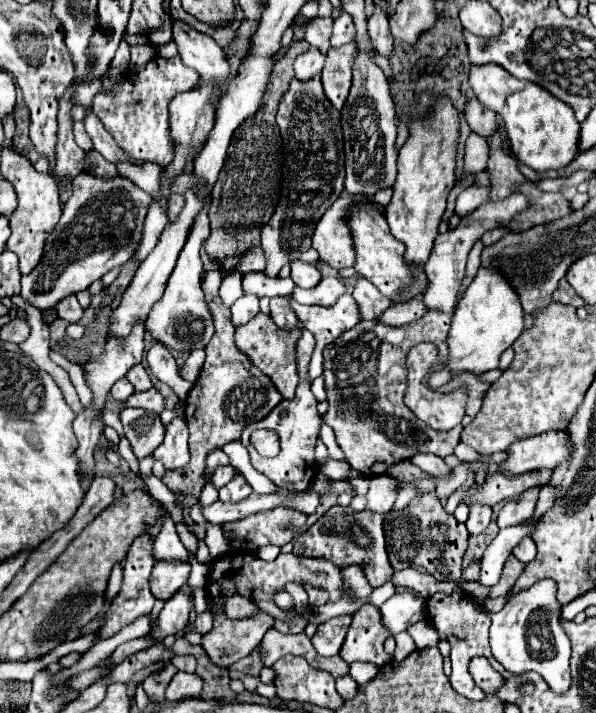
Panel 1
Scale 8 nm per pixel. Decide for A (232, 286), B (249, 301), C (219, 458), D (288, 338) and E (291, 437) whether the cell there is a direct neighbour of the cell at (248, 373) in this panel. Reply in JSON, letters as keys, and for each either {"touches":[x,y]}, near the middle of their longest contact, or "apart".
{"A":{"touches":[223,302]},"B":{"touches":[231,318]},"C":{"touches":[206,463]},"D":{"touches":[253,365]},"E":{"touches":[257,420]}}

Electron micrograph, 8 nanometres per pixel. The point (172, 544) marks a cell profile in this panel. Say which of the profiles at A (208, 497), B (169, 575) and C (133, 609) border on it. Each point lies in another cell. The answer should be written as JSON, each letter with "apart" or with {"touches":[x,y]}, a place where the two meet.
{"A":"apart","B":{"touches":[172,561]},"C":{"touches":[152,550]}}

